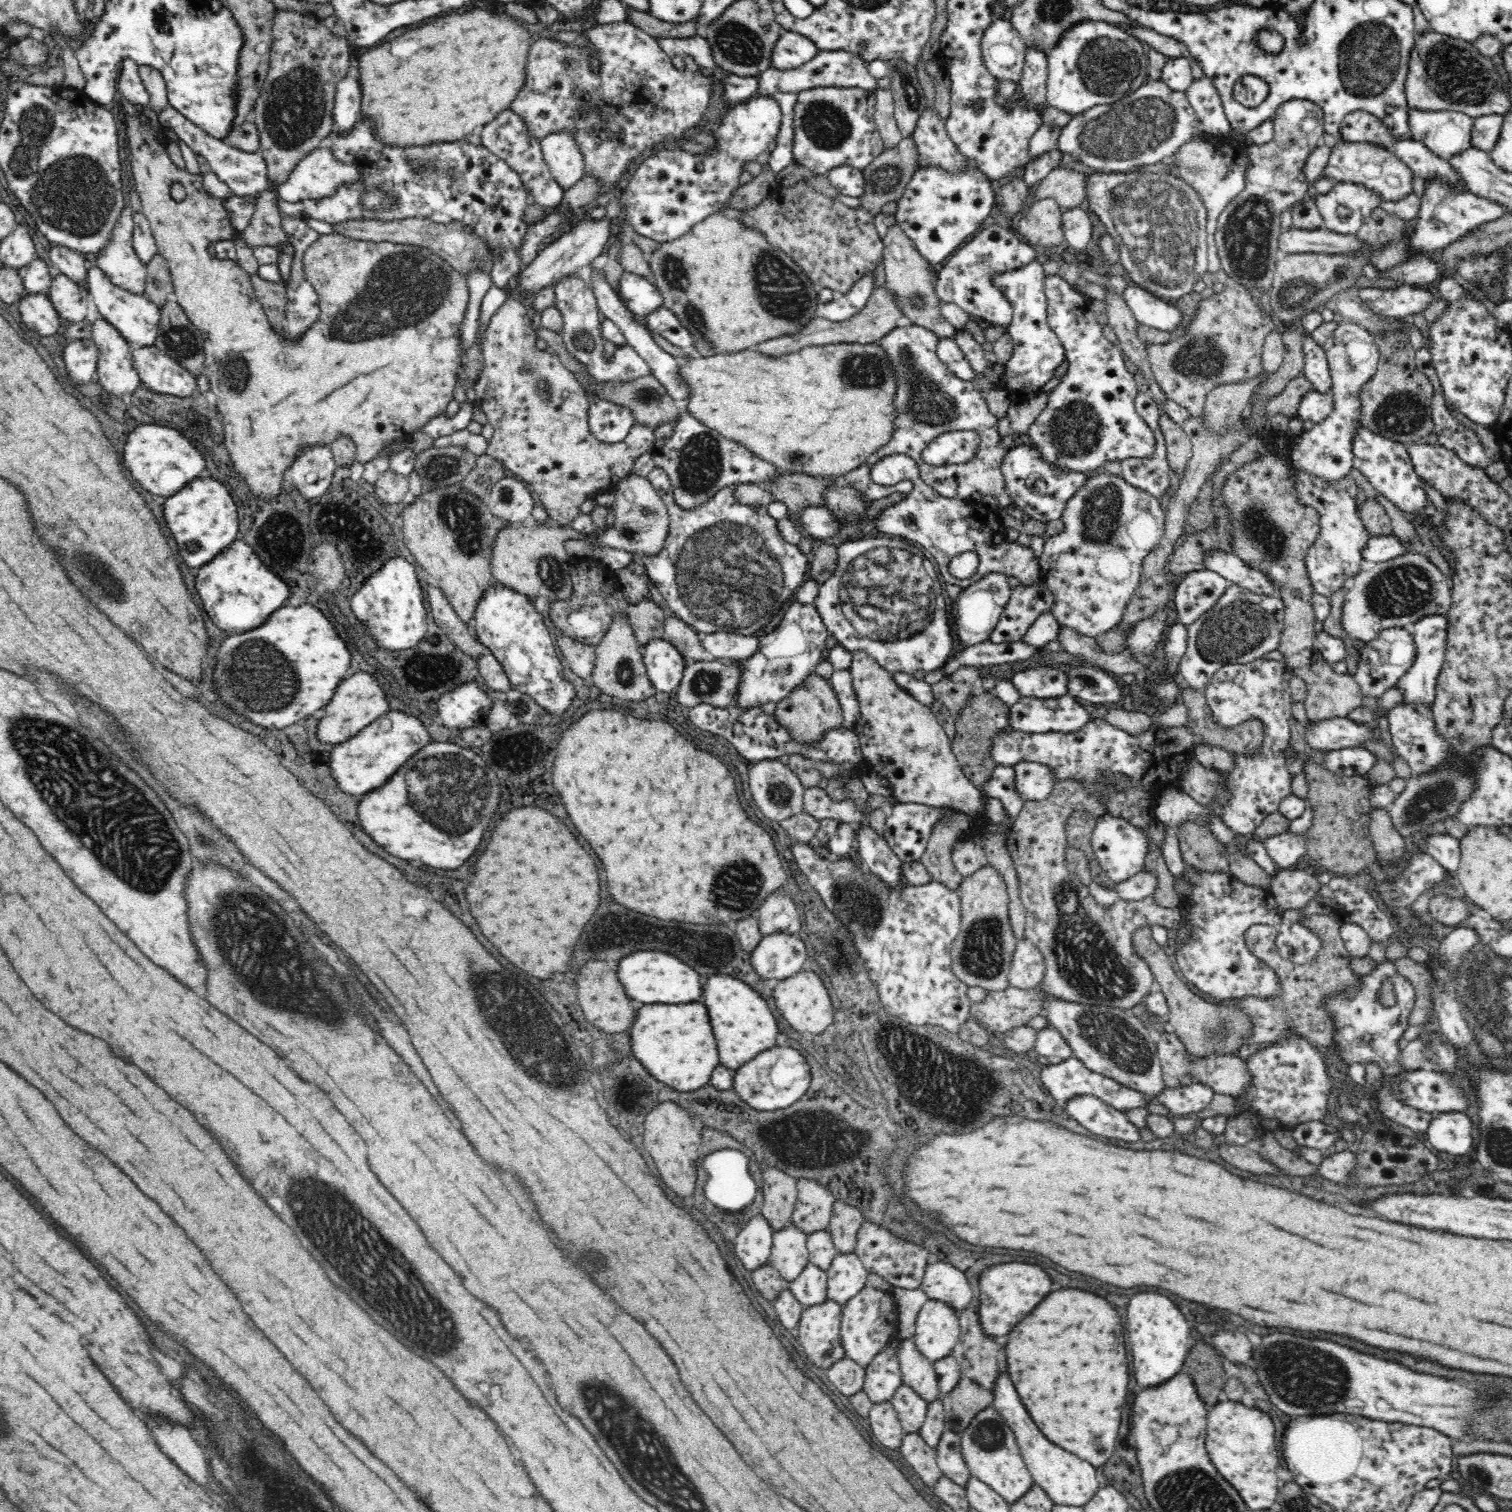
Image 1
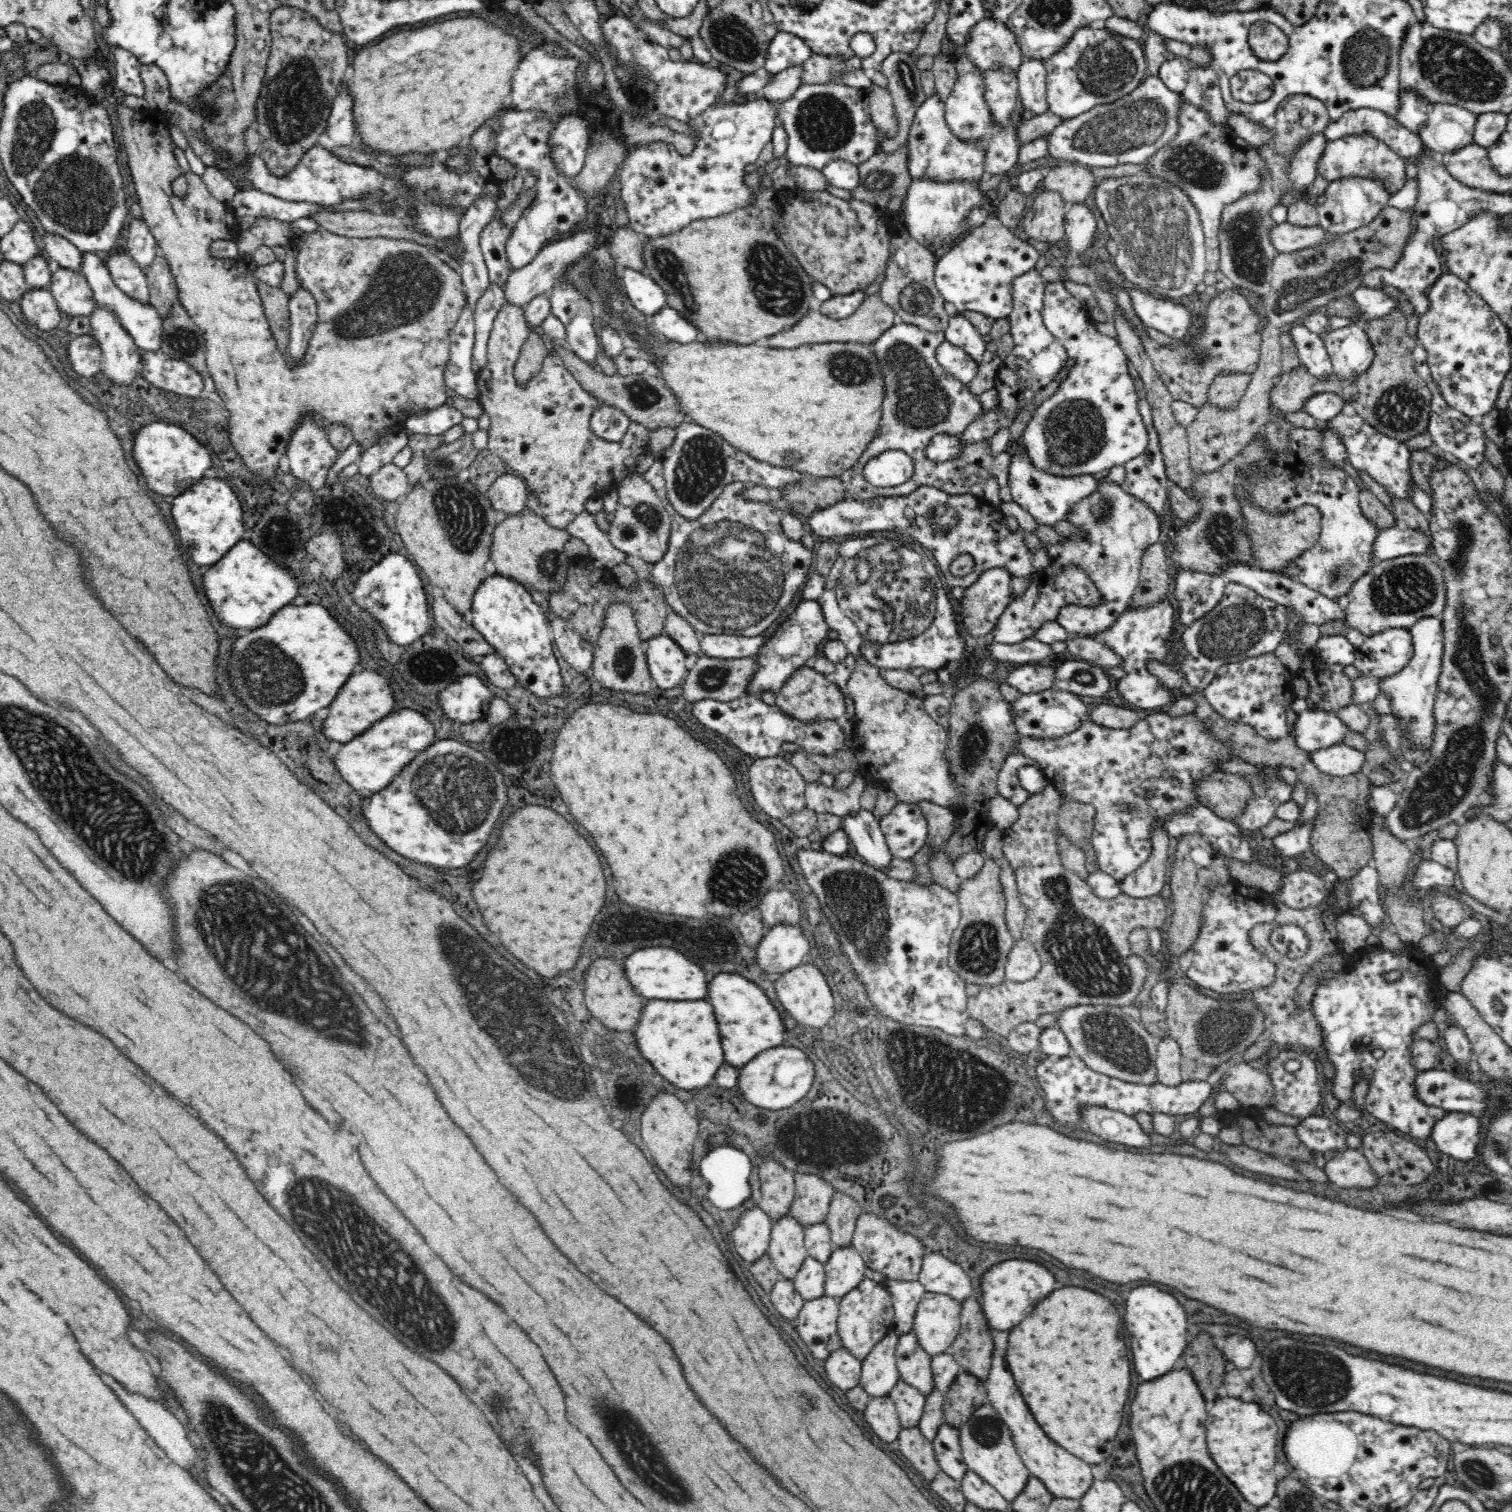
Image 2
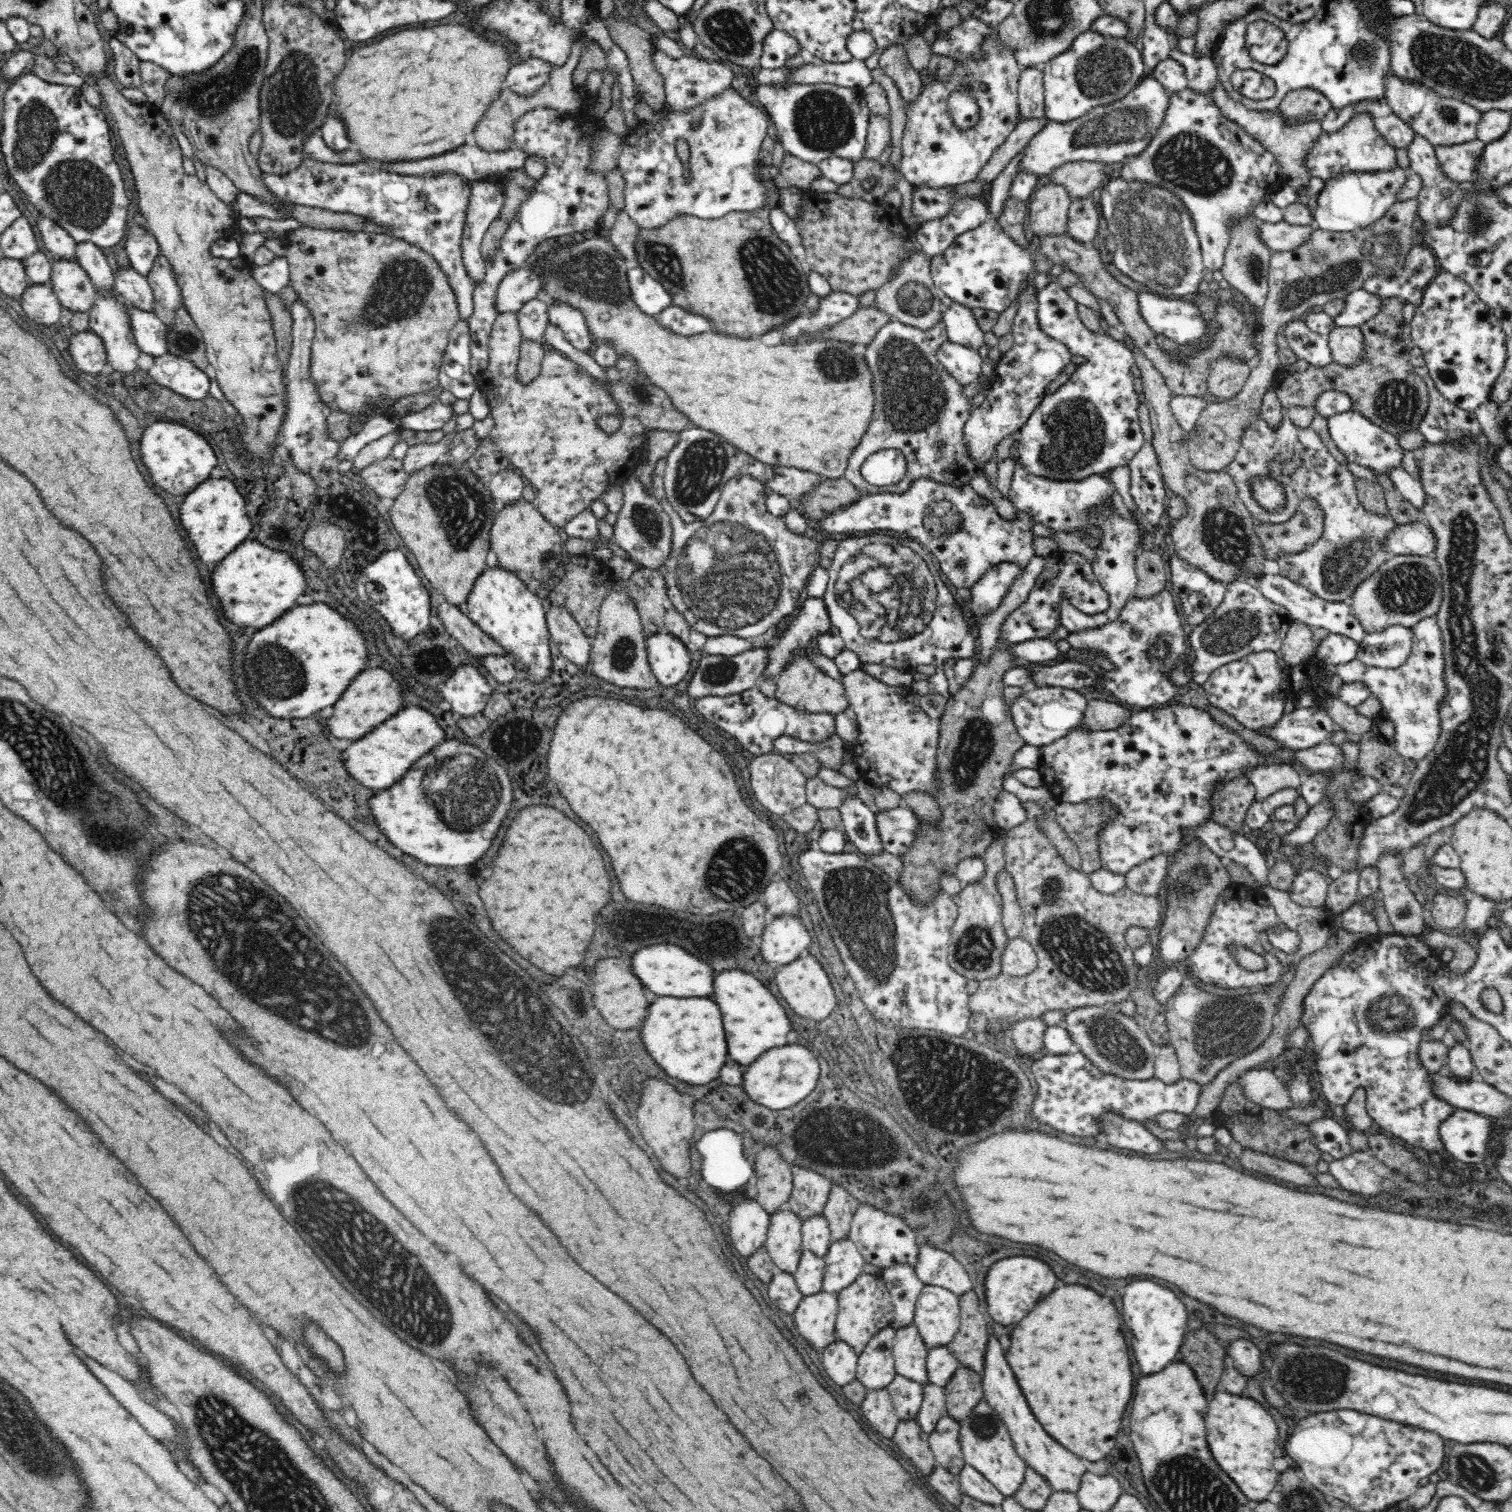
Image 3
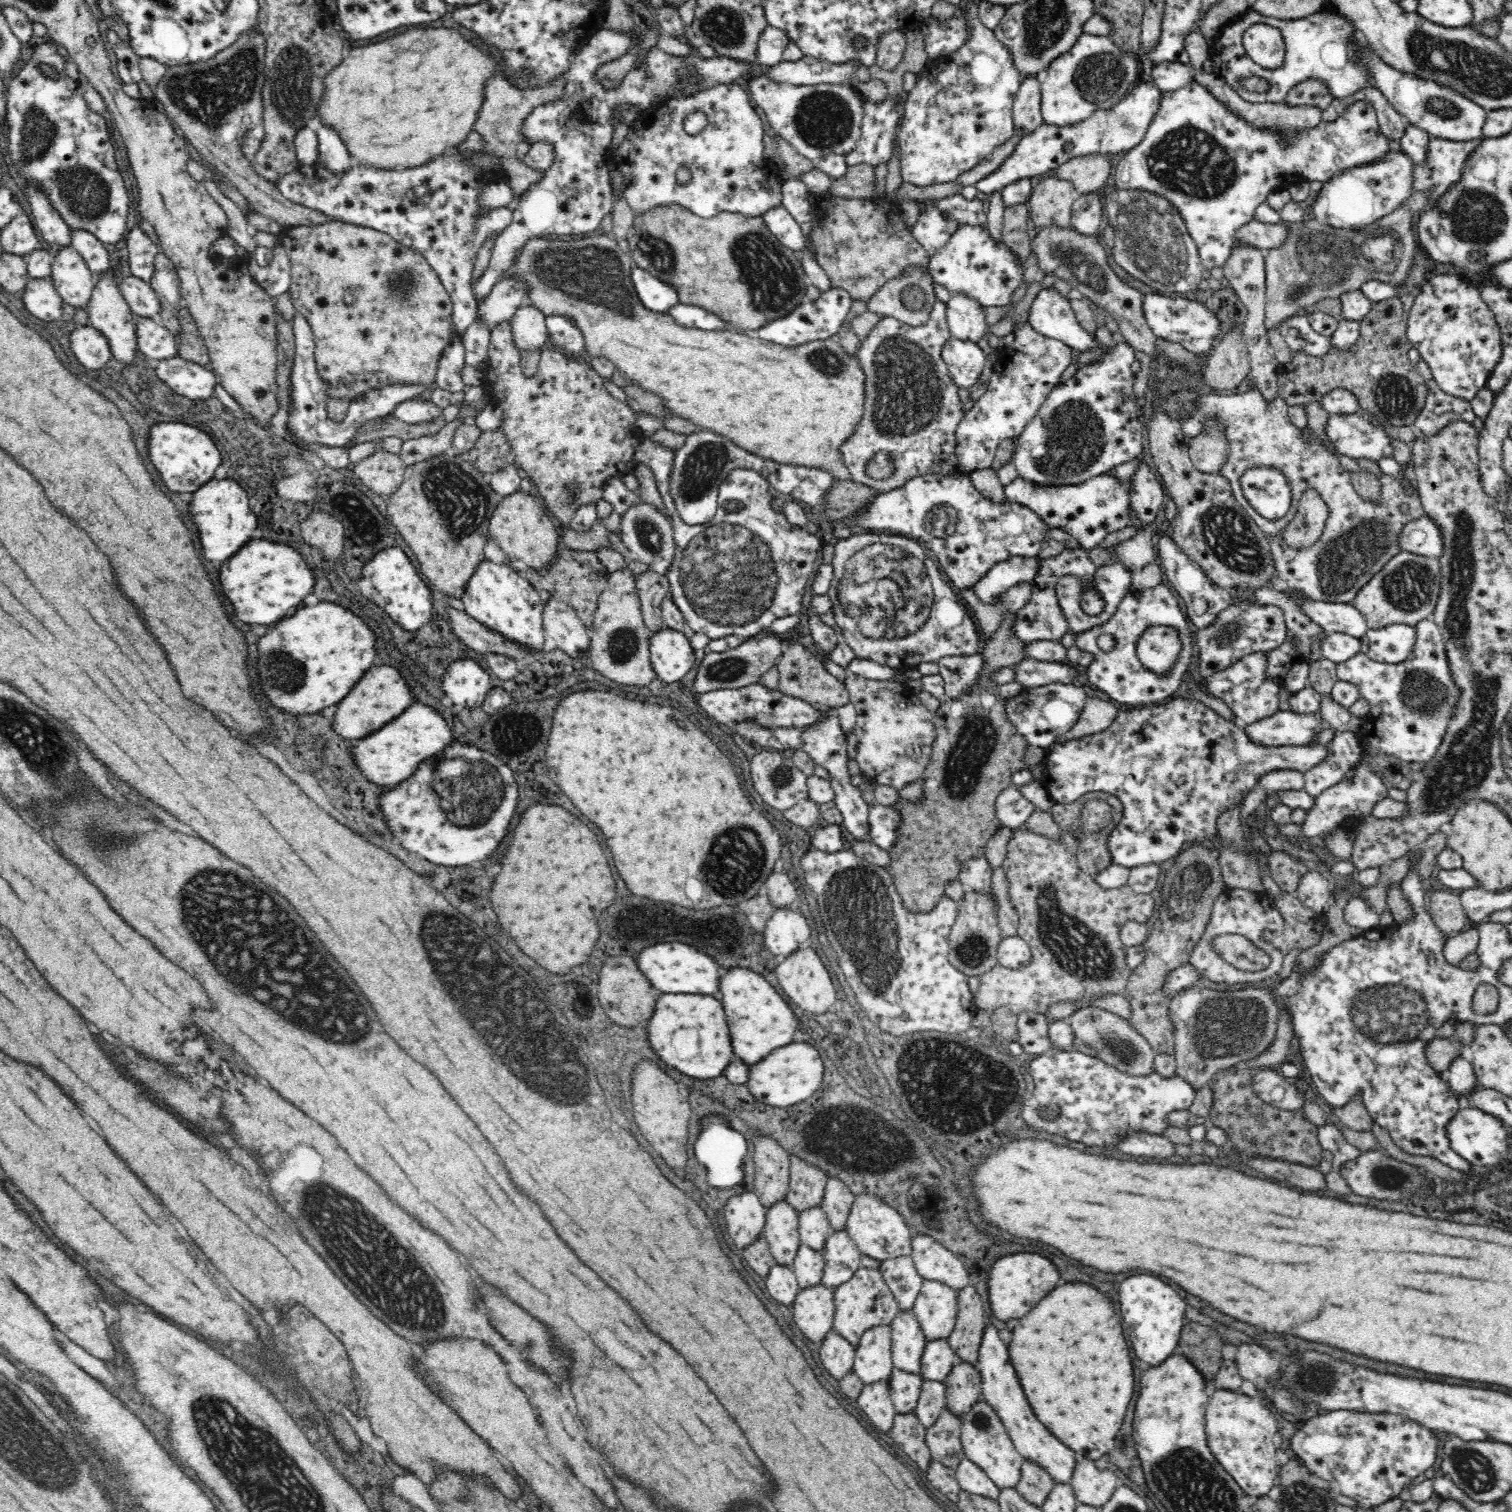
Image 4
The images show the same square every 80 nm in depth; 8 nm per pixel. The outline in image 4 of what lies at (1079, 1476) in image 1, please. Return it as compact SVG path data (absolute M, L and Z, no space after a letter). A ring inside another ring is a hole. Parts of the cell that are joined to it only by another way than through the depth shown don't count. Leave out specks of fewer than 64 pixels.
M987 1321L986 1330L984 1330L984 1338L980 1345L979 1357L976 1368L981 1374L981 1394L982 1400L997 1413L1001 1418L1003 1425L1007 1428L1007 1433L1012 1439L1016 1450L1022 1455L1026 1461L1040 1465L1046 1472L1050 1473L1050 1477L1054 1484L1071 1484L1071 1478L1075 1471L1077 1463L1076 1454L1068 1448L1060 1440L1056 1440L1046 1428L1044 1424L1040 1424L1022 1392L1022 1386L1018 1382L1016 1370L1010 1364L1008 1358L1008 1348L1006 1344L1000 1340L1000 1334L994 1326Z

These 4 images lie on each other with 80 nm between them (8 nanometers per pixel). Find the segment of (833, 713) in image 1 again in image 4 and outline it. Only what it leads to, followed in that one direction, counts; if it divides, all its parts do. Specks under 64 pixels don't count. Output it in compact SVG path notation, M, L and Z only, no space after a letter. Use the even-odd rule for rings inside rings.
M802 644L784 645L784 651L777 659L775 666L779 675L778 691L800 699L813 707L836 710L849 703L849 694L841 679L837 679L832 672L828 672L820 657L810 653Z

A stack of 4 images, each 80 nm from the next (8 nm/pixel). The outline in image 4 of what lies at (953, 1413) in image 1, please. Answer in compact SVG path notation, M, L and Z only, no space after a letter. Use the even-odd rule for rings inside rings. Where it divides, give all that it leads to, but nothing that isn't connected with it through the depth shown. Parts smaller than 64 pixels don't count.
M962 1361L955 1365L944 1383L947 1410L960 1418L982 1400L981 1374L970 1363Z

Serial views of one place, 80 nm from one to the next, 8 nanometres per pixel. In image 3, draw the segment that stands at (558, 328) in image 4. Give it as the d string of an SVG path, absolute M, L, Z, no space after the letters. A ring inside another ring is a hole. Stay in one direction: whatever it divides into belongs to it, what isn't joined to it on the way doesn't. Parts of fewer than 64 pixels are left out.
M555 300L549 307L549 322L558 325L564 332L564 339L581 353L592 354L597 344L588 329L588 321L582 310L561 300Z

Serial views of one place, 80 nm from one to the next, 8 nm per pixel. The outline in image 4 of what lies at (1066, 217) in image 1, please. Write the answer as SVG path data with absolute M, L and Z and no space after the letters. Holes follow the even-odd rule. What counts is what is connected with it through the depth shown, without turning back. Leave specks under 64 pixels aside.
M1098 193L1078 195L1072 204L1070 227L1084 236L1099 234L1103 201Z

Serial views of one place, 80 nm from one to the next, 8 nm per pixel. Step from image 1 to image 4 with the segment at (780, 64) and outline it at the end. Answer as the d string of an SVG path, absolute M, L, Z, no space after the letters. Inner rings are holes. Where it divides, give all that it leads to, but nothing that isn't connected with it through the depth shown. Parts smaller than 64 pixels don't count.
M768 25L760 35L757 48L756 64L771 66L784 61L783 52L789 45L790 38L782 29Z

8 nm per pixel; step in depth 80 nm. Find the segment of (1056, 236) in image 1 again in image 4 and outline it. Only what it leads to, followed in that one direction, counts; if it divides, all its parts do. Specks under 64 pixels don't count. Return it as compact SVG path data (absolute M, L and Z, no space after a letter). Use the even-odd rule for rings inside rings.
M1058 177L1041 180L1032 189L1029 200L1029 218L1038 230L1044 227L1070 227L1071 208L1078 194L1072 183Z

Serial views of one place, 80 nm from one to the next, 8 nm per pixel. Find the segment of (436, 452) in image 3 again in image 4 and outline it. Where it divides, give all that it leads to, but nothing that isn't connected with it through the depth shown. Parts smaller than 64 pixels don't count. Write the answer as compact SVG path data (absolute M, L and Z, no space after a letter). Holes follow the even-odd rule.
M458 416L454 421L443 426L434 436L423 436L419 439L404 441L399 454L405 467L424 462L445 452L453 446L456 430L468 422L464 416Z

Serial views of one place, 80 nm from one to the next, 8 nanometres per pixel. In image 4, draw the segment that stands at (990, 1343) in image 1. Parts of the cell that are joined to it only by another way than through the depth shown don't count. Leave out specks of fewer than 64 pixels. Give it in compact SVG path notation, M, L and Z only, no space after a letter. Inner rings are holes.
M968 1285L963 1289L958 1293L956 1328L947 1341L962 1361L976 1368L988 1315L974 1287Z

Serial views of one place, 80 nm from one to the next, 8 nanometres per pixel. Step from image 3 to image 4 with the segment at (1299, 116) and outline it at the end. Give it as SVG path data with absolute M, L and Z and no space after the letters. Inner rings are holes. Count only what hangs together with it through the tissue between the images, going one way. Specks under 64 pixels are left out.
M1310 79L1297 84L1290 89L1284 97L1285 106L1296 108L1296 106L1316 106L1324 112L1332 104L1332 95L1328 87L1322 81Z

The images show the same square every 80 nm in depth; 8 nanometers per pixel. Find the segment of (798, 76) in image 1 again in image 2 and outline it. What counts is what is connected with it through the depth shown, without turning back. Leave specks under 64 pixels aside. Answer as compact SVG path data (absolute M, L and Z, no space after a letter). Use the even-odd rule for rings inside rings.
M813 54L802 64L800 85L843 83L841 80L846 73L862 69L861 59L840 58L839 56L826 56Z

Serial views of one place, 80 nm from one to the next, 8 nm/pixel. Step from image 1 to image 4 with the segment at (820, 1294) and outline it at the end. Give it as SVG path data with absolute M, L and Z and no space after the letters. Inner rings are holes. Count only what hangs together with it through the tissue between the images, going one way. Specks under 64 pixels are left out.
M808 1245L799 1246L792 1270L800 1290L819 1285L823 1278L824 1268L825 1260L822 1252Z

